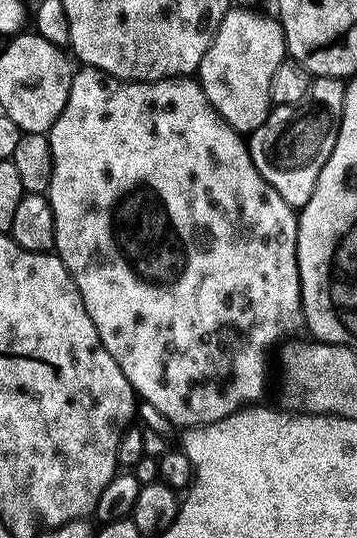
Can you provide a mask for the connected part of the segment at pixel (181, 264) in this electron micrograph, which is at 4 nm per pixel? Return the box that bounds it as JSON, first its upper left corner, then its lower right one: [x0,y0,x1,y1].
[48,68,300,428]

